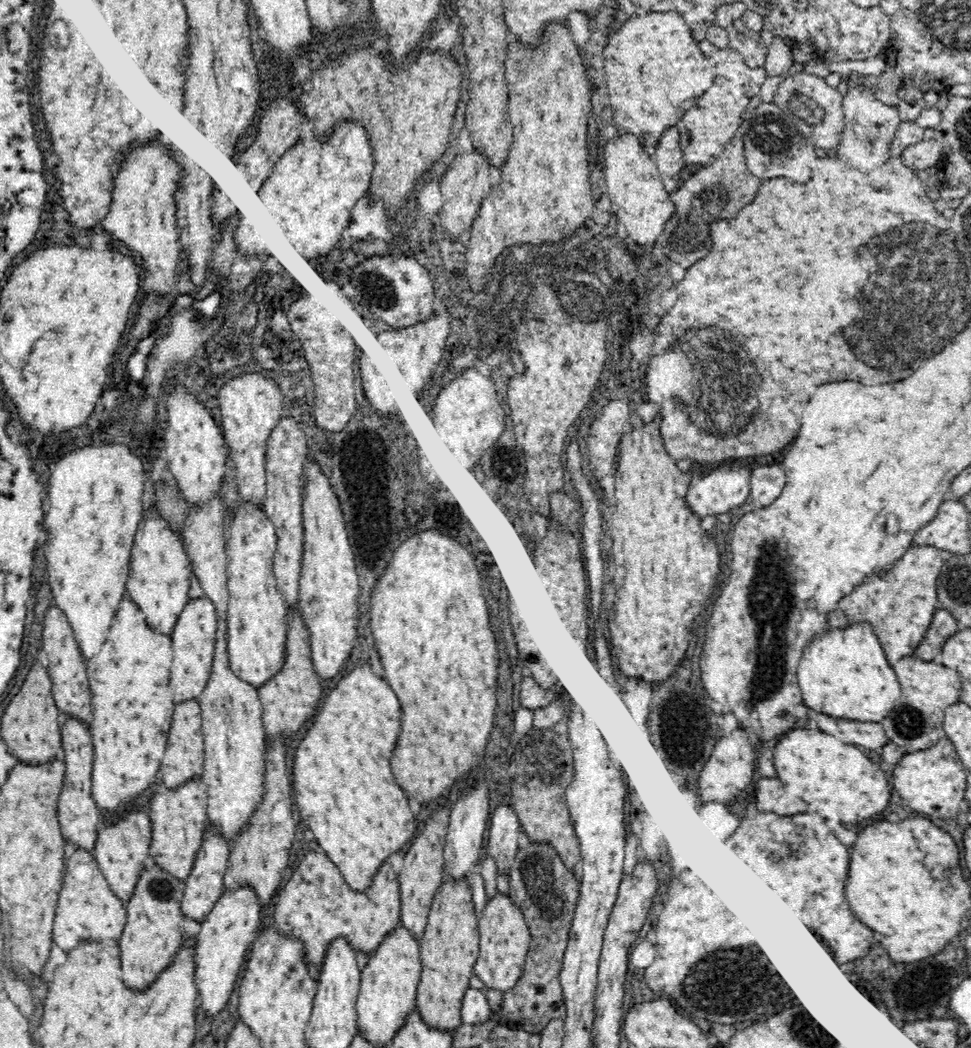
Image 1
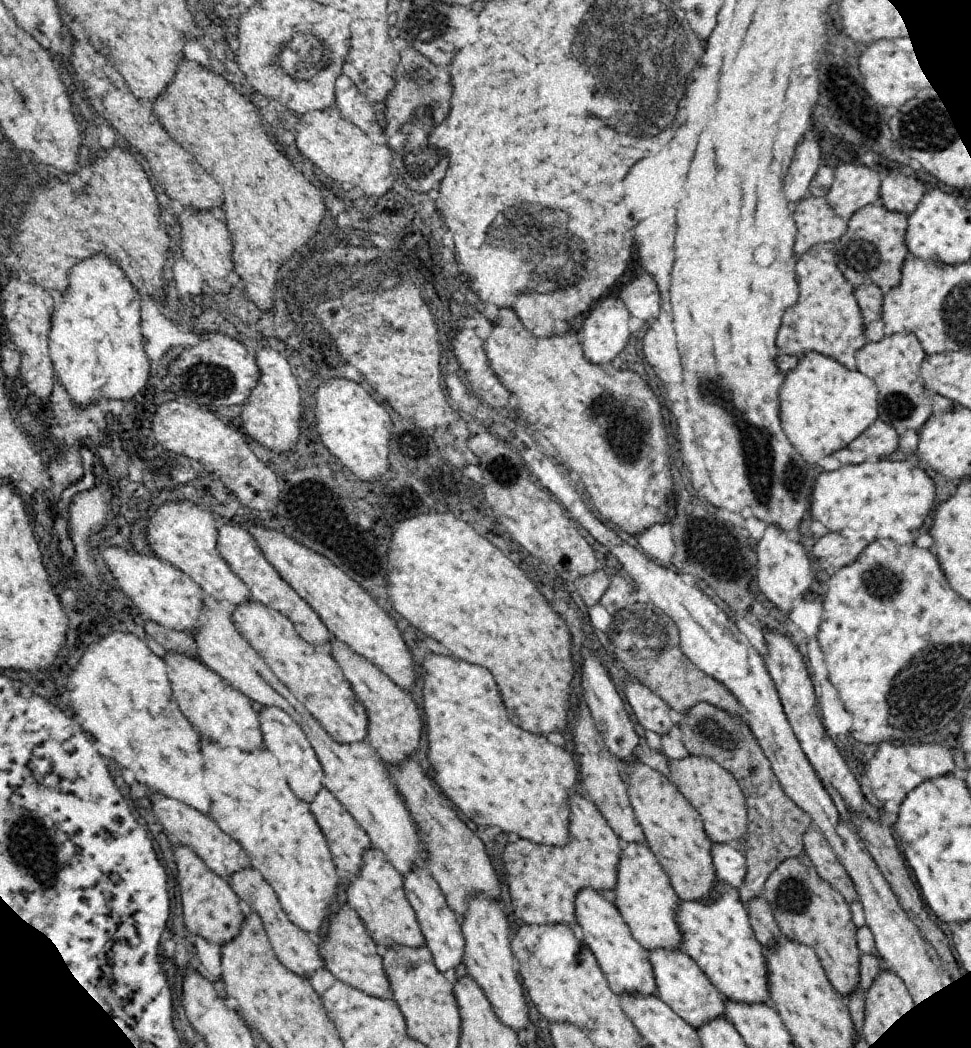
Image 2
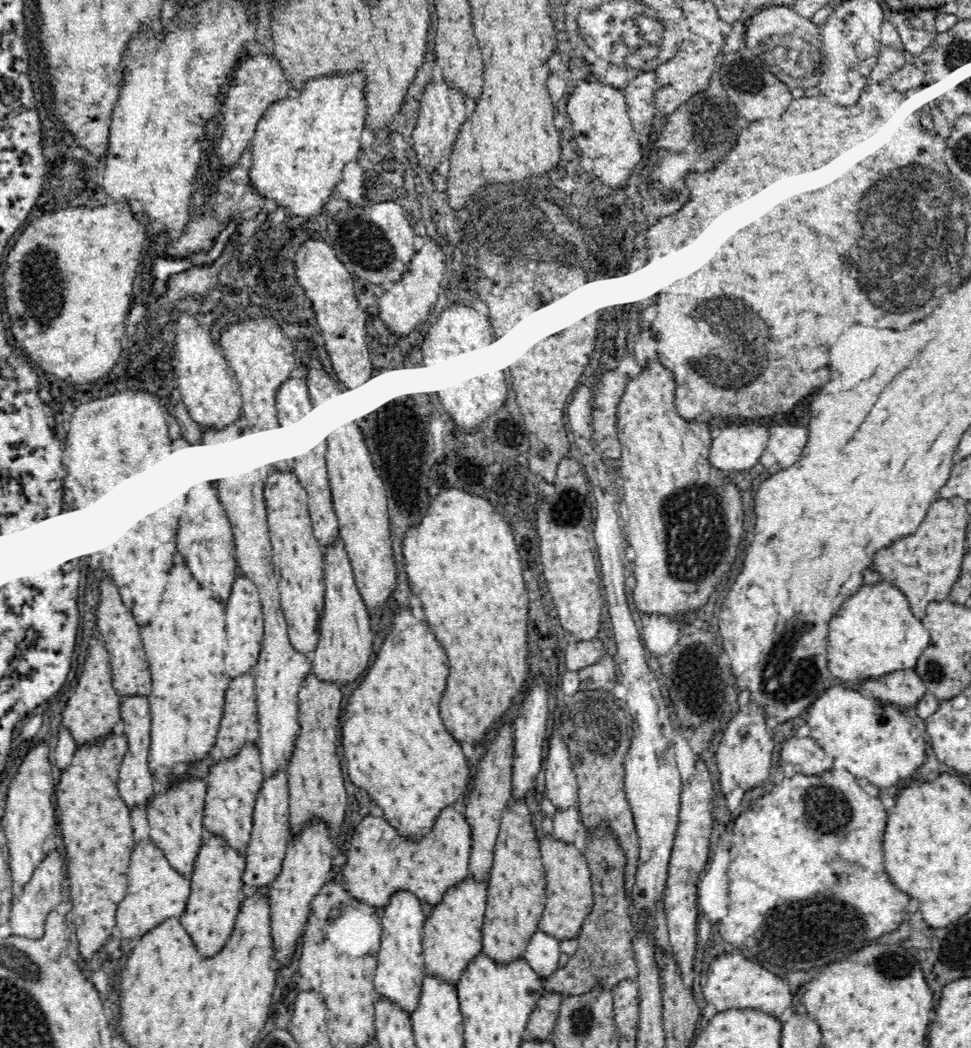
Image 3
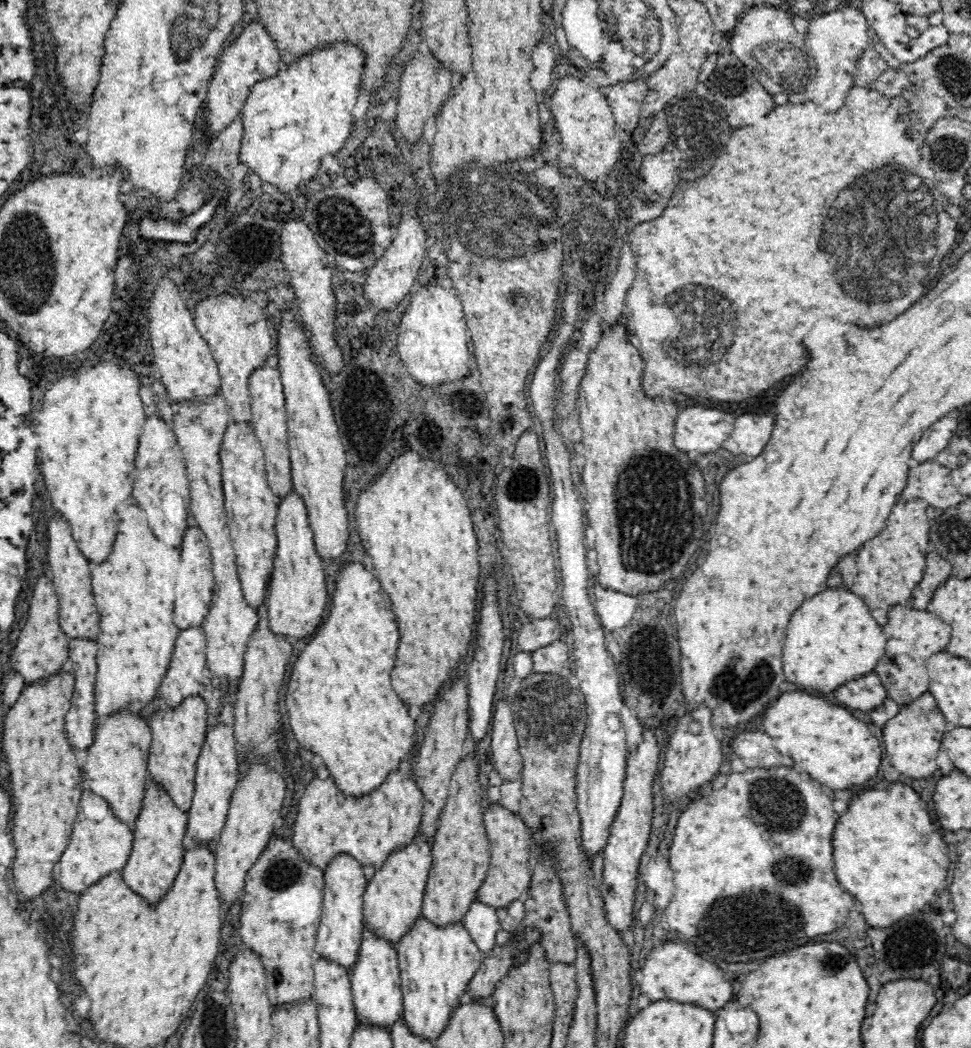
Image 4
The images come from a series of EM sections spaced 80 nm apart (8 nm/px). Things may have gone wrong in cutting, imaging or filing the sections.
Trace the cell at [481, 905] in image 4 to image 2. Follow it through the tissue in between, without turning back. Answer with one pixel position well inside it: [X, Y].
[729, 863]

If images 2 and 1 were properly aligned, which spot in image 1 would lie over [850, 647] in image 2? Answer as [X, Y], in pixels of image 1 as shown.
[698, 903]

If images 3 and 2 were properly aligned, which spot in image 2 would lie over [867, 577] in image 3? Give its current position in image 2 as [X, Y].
[790, 365]

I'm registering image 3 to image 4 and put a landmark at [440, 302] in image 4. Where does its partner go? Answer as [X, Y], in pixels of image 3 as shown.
[462, 306]

